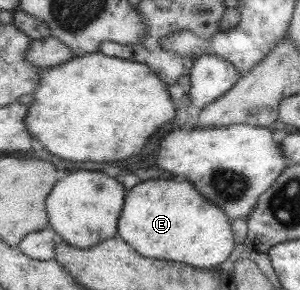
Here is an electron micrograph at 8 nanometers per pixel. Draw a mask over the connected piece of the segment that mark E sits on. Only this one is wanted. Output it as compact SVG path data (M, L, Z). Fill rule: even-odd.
M153 179L137 183L133 191L129 189L125 195L123 211L116 229L116 235L143 257L179 262L197 269L218 268L233 251L235 245L230 219L225 217L225 213L219 207L209 205L207 199L203 199L197 191L193 191L193 185L187 179L184 181Z

